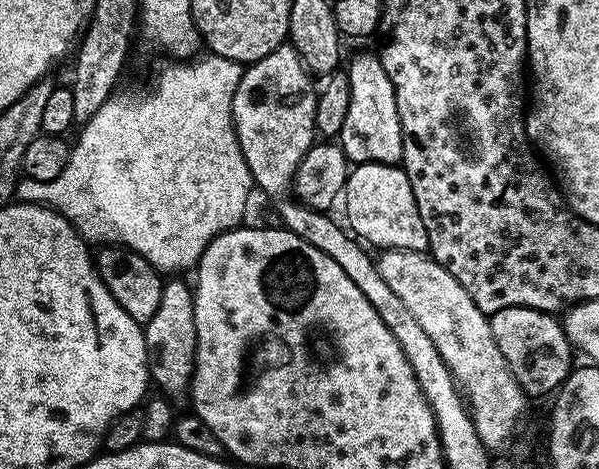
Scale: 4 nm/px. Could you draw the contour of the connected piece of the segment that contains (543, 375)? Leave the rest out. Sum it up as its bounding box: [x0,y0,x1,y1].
[490,307,573,396]

